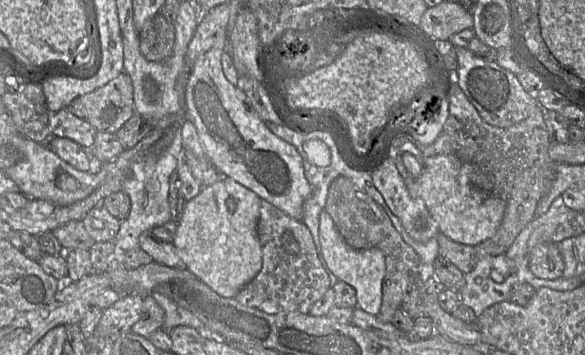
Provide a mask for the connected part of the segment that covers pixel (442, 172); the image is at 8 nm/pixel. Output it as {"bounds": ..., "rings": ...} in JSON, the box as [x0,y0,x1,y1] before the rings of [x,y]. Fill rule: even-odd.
{"bounds":[394,142,506,246],"rings":[[[410,142],[400,147],[394,161],[395,166],[410,195],[424,201],[429,213],[438,223],[440,233],[455,243],[467,246],[479,245],[496,234],[505,215],[506,200],[495,194],[485,194],[475,188],[467,175],[467,166],[456,157],[448,155],[423,157]],[[404,155],[417,156],[421,167],[421,174],[418,177],[408,172],[404,164]]]}

